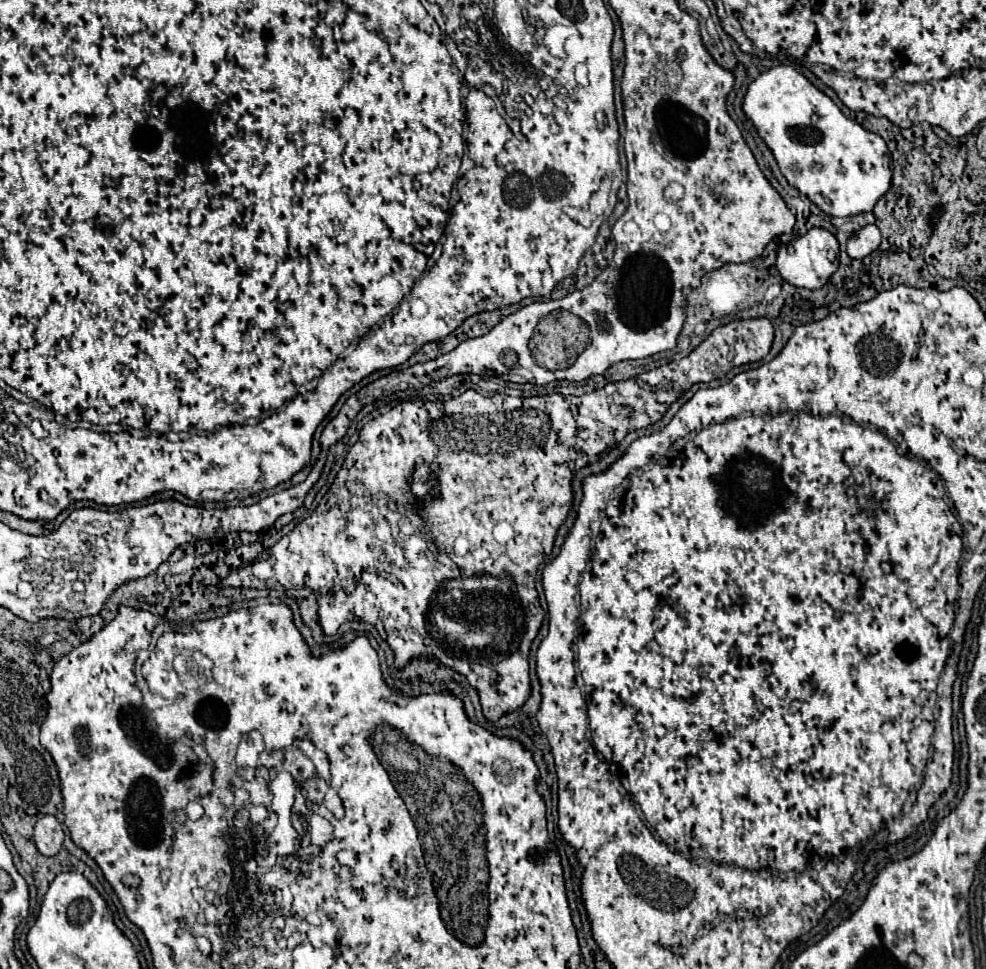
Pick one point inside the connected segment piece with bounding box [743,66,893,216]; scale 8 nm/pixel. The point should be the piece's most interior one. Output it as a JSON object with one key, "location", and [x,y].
{"location":[843,169]}

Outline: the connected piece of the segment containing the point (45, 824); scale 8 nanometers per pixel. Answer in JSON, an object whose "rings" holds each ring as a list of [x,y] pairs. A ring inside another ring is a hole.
{"rings":[[[47,814],[35,824],[35,844],[43,856],[55,856],[63,846],[63,828],[61,822]]]}

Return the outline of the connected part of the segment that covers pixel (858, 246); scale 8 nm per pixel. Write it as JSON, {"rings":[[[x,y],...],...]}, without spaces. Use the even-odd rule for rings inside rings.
{"rings":[[[865,226],[857,230],[847,242],[847,254],[851,258],[865,258],[881,244],[881,232],[877,226]]]}

